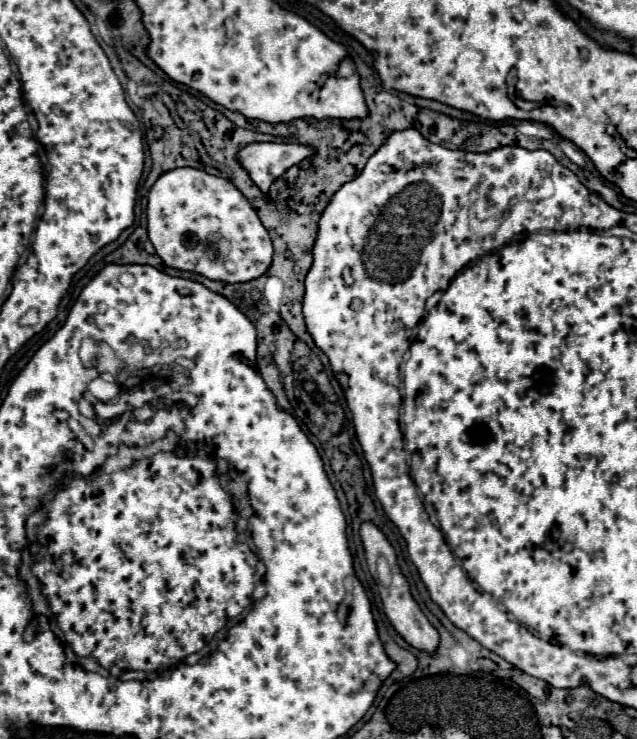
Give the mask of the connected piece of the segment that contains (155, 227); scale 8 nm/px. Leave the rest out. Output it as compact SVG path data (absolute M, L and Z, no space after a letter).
M176 168L162 174L148 192L148 236L166 266L202 274L222 282L250 282L262 276L272 262L272 242L248 198L226 178L210 176L196 168Z

